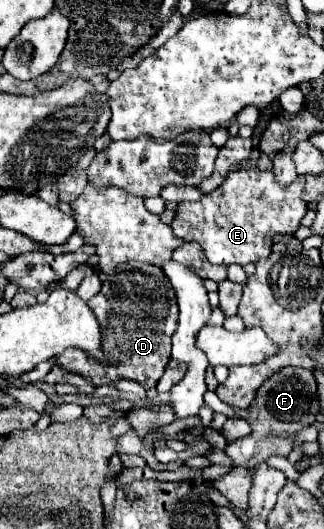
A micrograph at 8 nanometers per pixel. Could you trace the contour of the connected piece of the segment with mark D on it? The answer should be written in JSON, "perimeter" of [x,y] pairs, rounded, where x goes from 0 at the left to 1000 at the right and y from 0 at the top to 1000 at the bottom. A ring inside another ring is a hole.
{"perimeter":[[[377,499],[327,526],[327,533],[315,533],[315,548],[272,571],[272,578],[315,616],[321,665],[370,688],[315,692],[296,677],[278,677],[253,662],[216,658],[173,673],[179,692],[265,711],[265,718],[290,730],[333,726],[333,718],[358,722],[370,715],[414,715],[444,733],[481,730],[525,681],[525,635],[549,612],[549,575],[519,552],[506,514],[475,499]]]}

